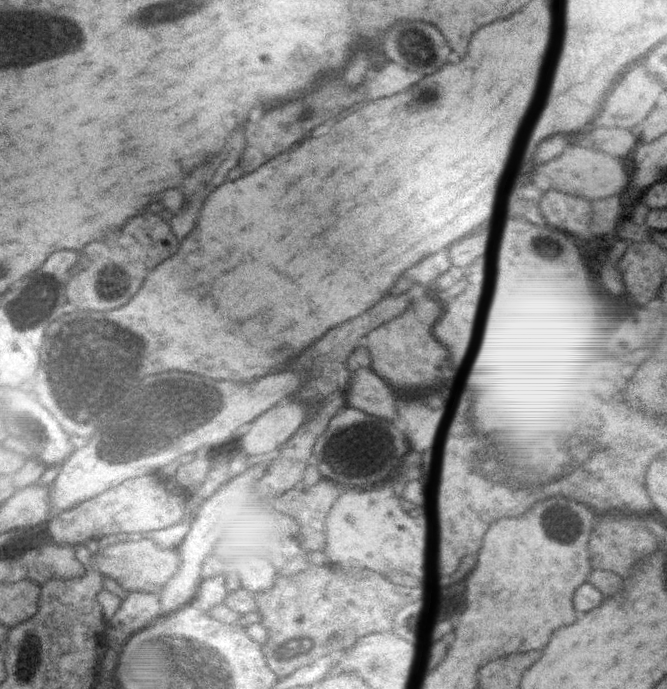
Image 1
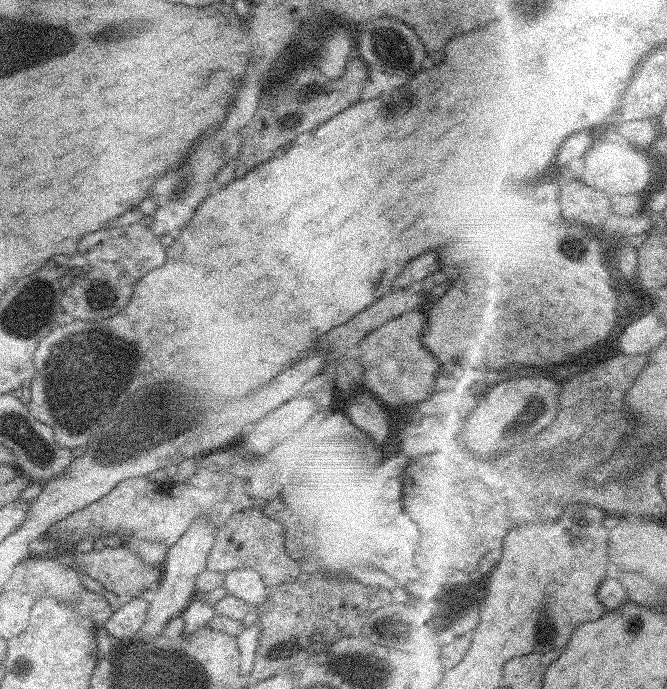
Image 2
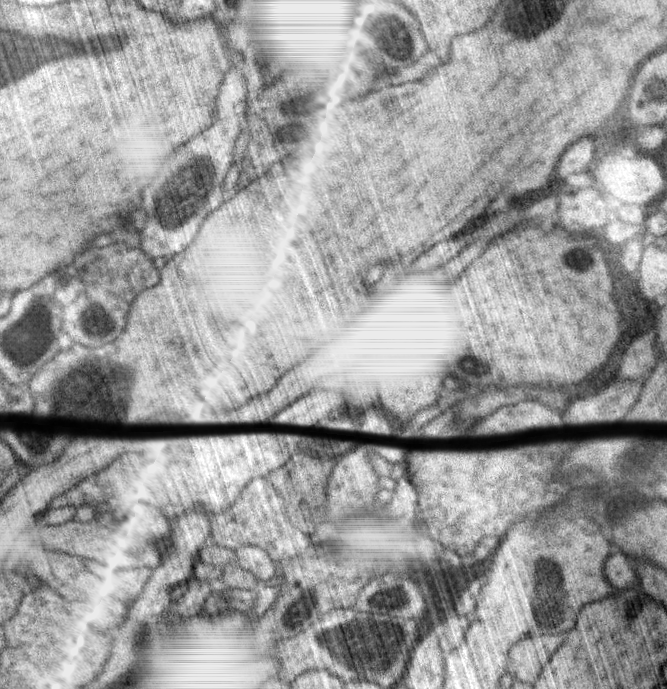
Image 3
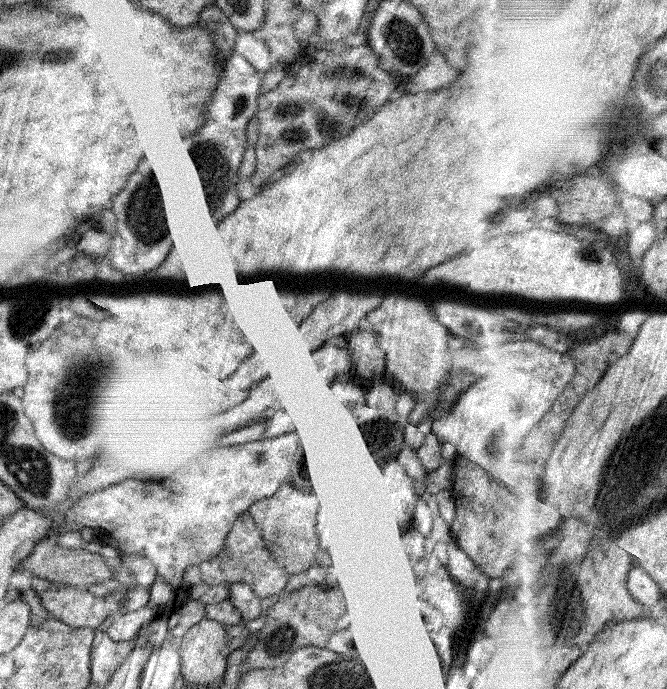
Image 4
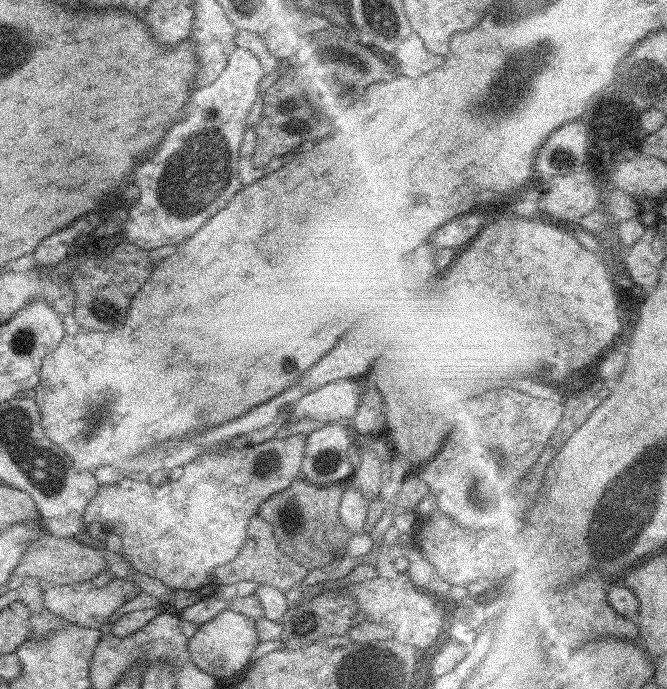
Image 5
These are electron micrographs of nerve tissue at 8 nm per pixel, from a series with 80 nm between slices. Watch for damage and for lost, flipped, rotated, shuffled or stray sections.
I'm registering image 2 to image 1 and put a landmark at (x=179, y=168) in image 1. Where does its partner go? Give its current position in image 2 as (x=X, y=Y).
(x=168, y=174)

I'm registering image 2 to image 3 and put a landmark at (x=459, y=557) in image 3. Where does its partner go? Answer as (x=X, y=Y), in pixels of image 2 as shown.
(x=455, y=576)

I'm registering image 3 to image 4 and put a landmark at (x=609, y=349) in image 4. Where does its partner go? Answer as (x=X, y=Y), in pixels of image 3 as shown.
(x=605, y=414)

